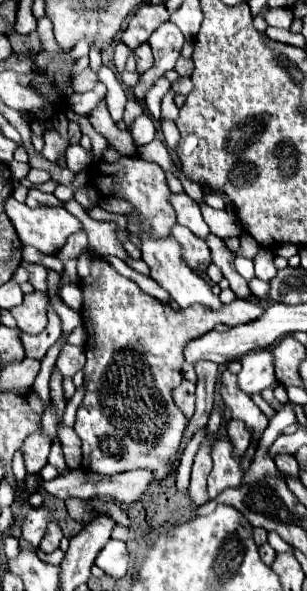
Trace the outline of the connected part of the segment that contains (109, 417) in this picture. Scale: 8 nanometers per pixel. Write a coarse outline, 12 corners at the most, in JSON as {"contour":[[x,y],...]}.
{"contour":[[92,259],[74,431],[100,475],[178,459],[182,345],[266,307],[172,309]]}

